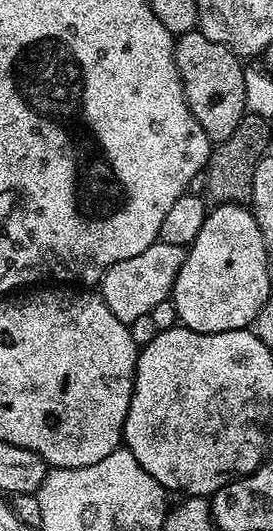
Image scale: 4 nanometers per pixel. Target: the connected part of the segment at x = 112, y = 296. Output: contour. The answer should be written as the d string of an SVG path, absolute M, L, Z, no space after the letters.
M157 242L146 246L142 254L134 254L134 258L122 258L122 262L114 262L114 266L105 268L98 281L98 294L106 306L110 306L110 314L114 314L118 322L130 325L154 310L158 302L169 299L187 253L188 249L183 244Z

